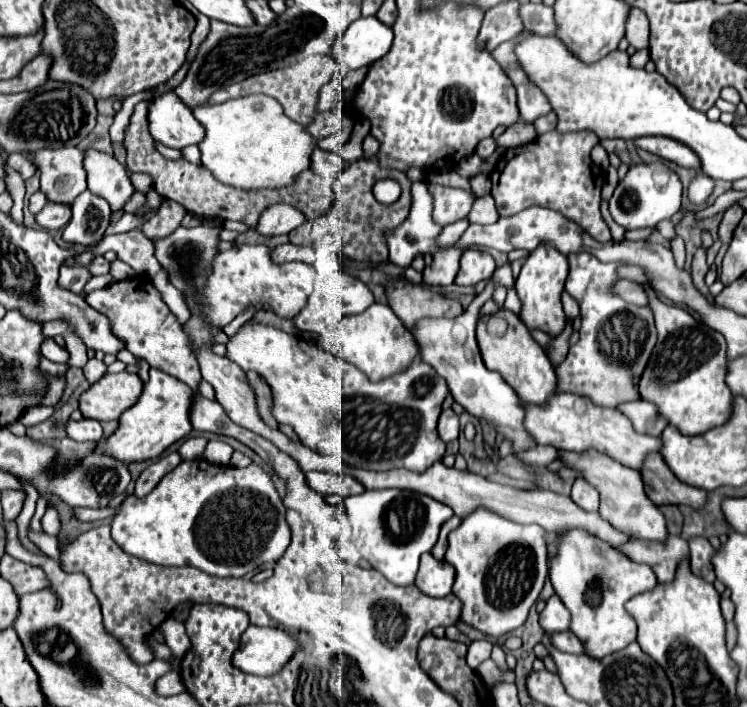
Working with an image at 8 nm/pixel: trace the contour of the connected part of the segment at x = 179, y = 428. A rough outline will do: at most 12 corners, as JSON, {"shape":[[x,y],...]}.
{"shape":[[150,369],[138,401],[94,453],[160,457],[192,427],[192,389]]}

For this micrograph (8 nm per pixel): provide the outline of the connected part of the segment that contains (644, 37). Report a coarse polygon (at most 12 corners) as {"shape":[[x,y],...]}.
{"shape":[[630,9],[626,39],[636,49],[648,47],[648,19]]}

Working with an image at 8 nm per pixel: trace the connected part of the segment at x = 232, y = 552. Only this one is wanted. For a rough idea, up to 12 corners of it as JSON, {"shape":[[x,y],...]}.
{"shape":[[182,461],[106,509],[156,565],[244,577],[290,543],[270,475]]}

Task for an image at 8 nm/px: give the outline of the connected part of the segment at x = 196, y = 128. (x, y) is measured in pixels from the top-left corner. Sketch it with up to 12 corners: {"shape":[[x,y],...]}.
{"shape":[[172,91],[150,103],[152,137],[198,145],[204,127]]}

